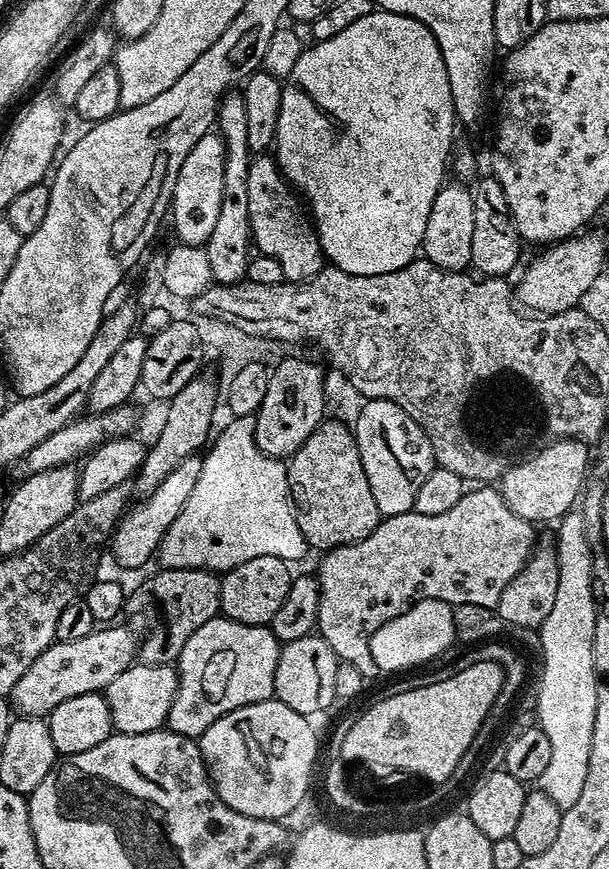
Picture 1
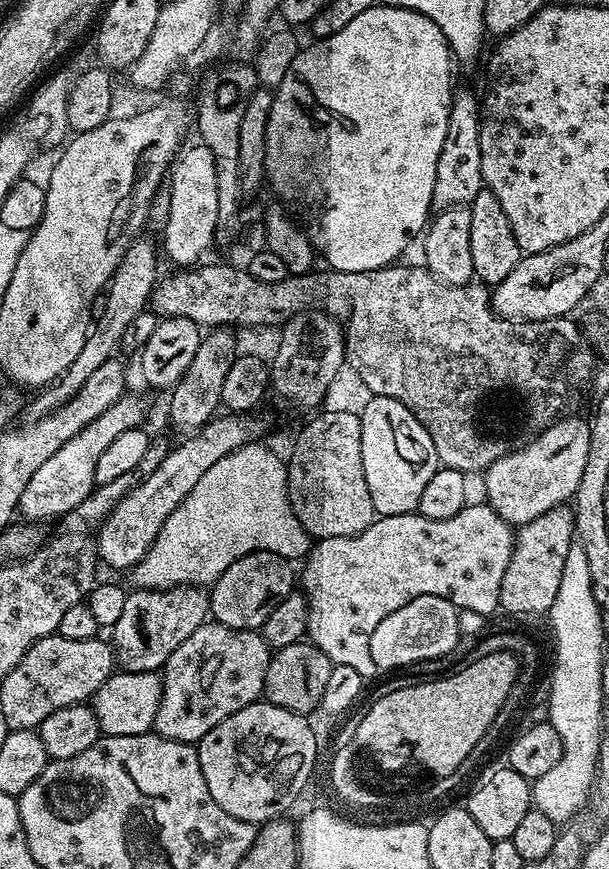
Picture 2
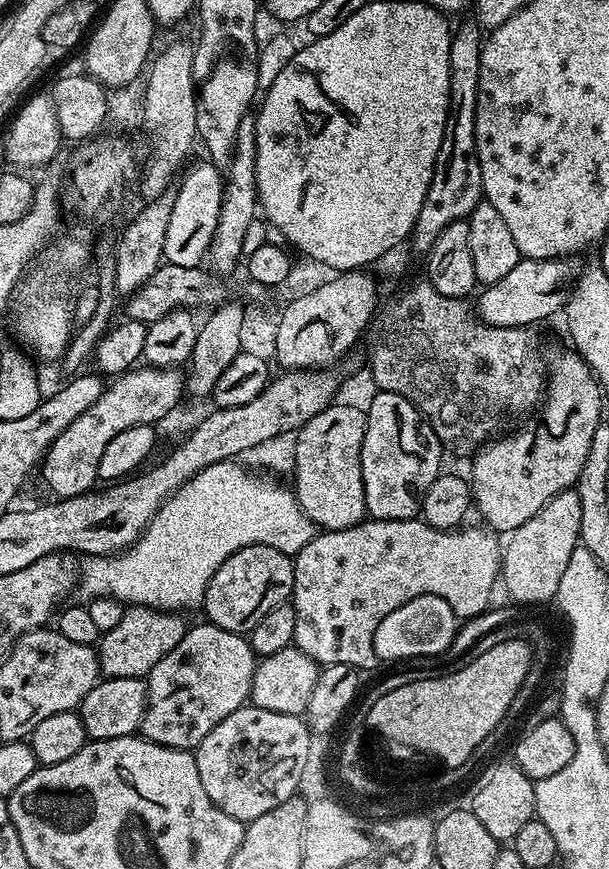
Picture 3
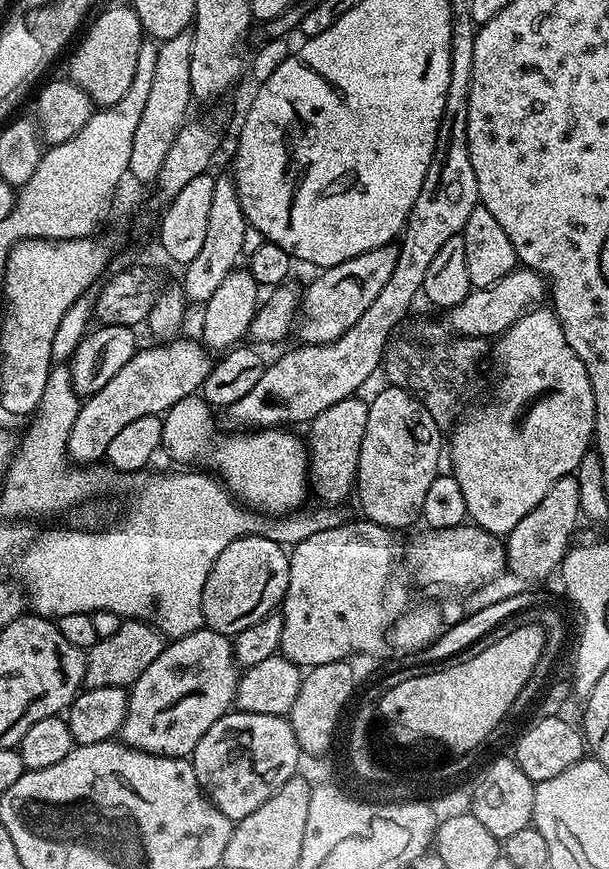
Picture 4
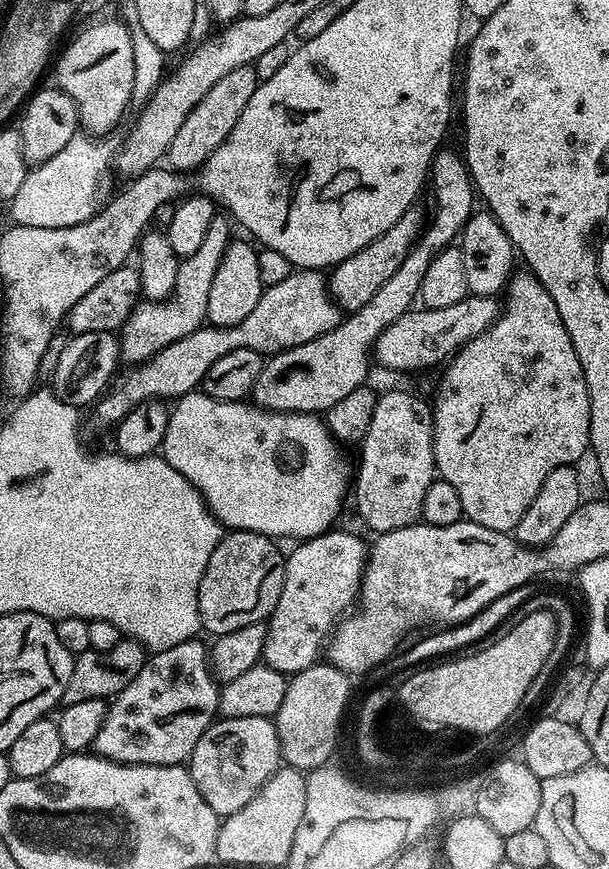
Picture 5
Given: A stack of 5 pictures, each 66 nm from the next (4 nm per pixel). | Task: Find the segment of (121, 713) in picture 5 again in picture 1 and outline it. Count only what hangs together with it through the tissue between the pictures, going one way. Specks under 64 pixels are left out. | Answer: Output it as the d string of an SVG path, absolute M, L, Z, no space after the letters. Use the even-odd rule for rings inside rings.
M218 614L206 626L198 626L174 662L178 690L170 706L167 731L198 738L222 714L273 699L281 647L271 627L263 624L243 624Z

